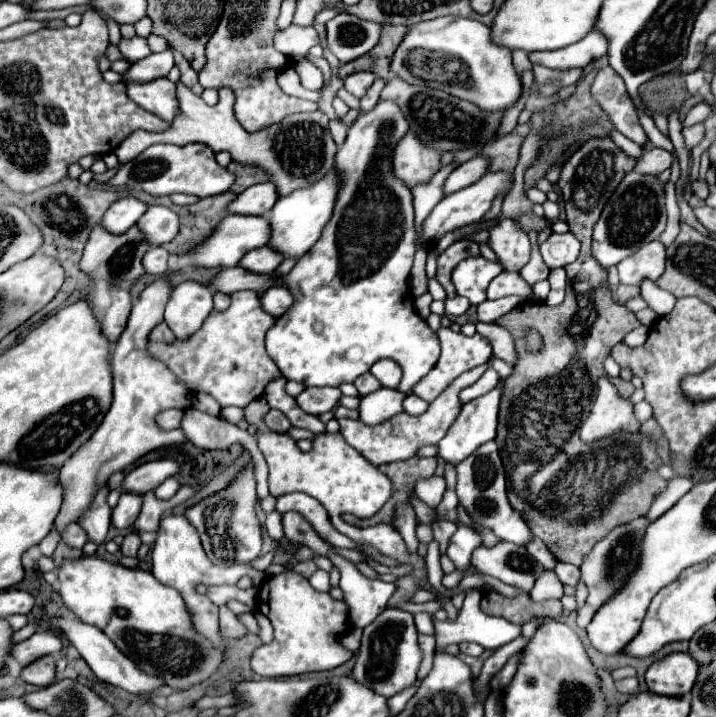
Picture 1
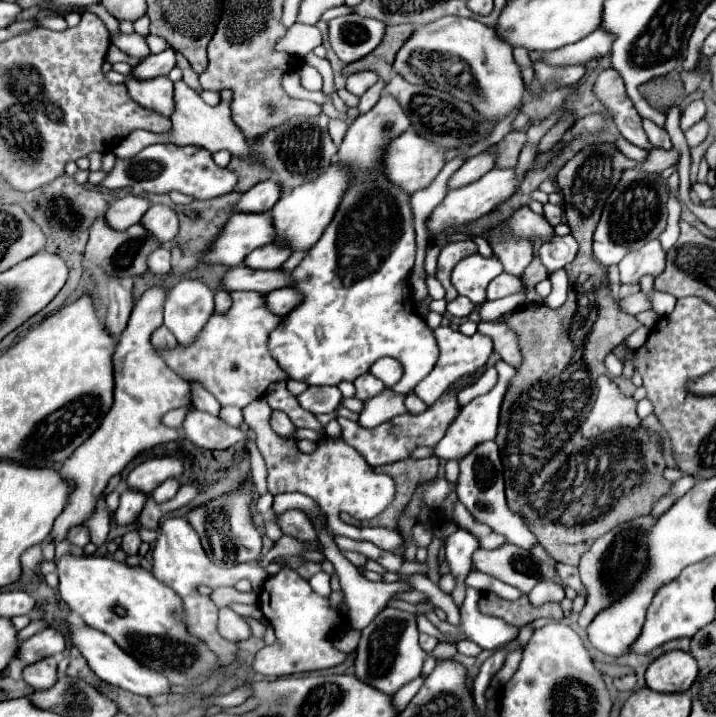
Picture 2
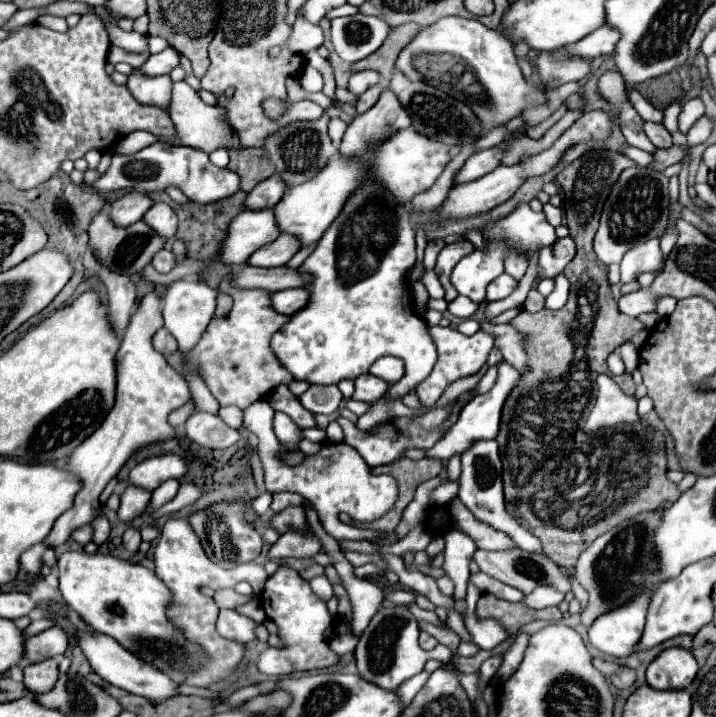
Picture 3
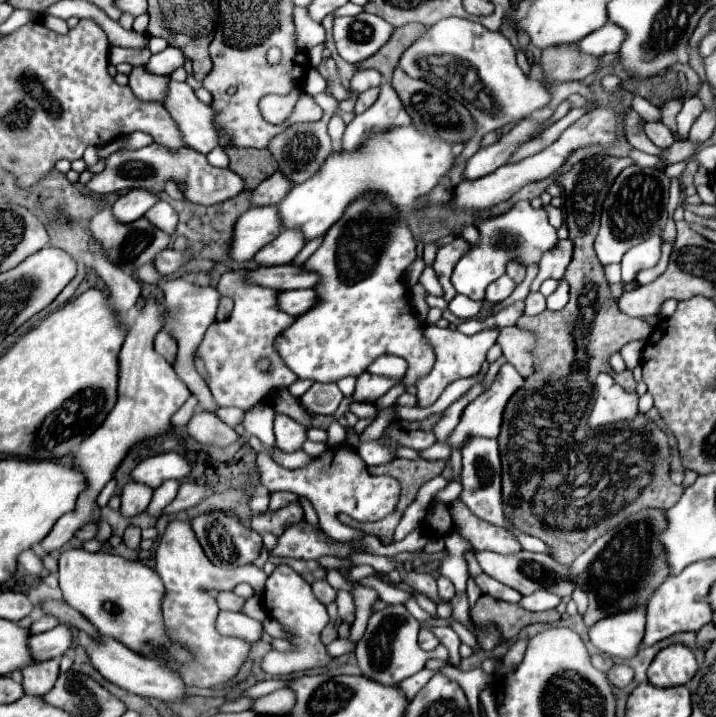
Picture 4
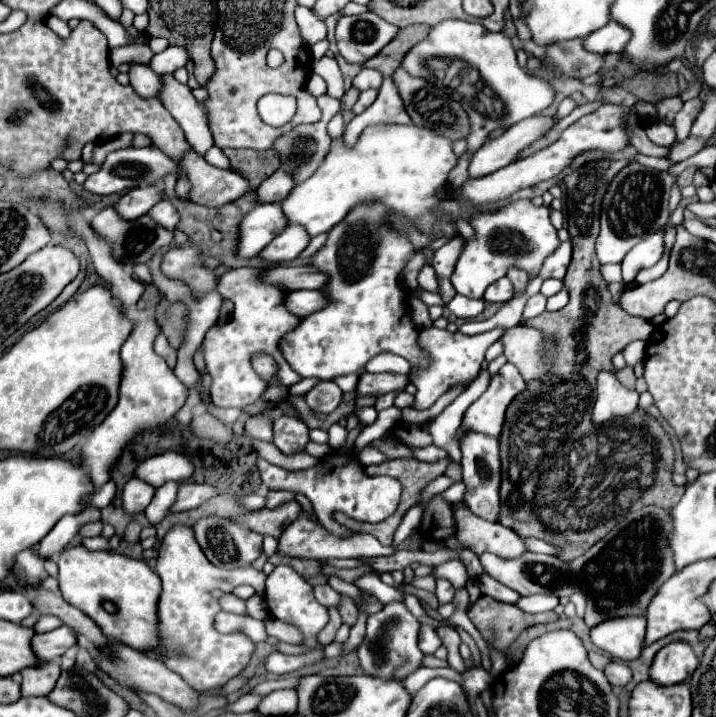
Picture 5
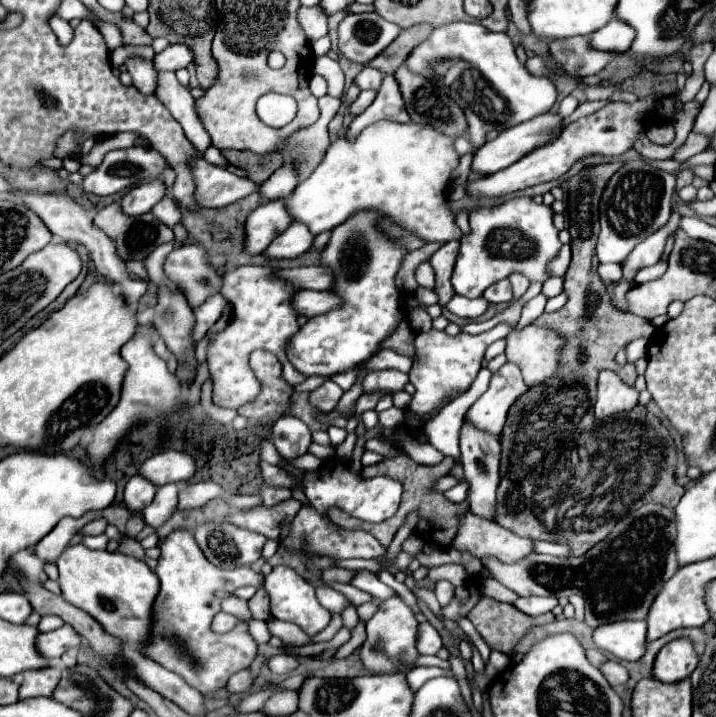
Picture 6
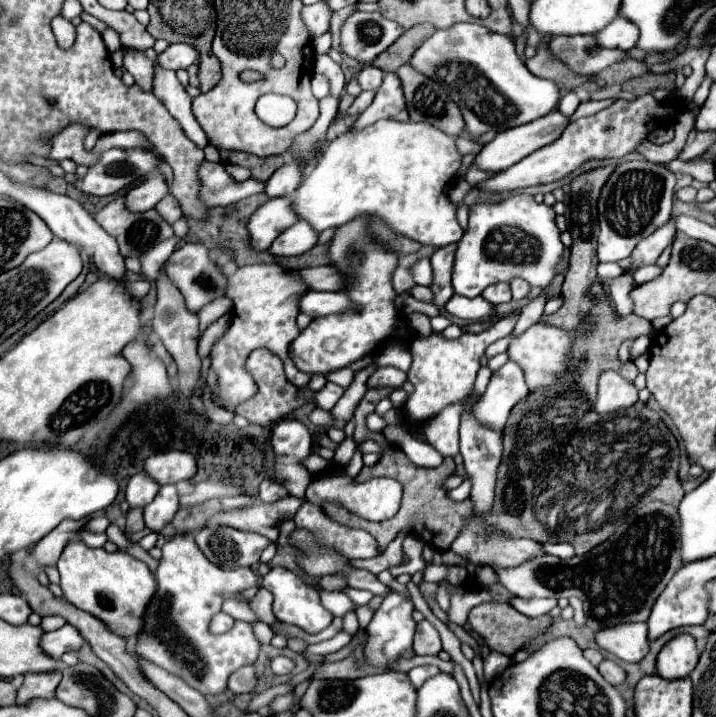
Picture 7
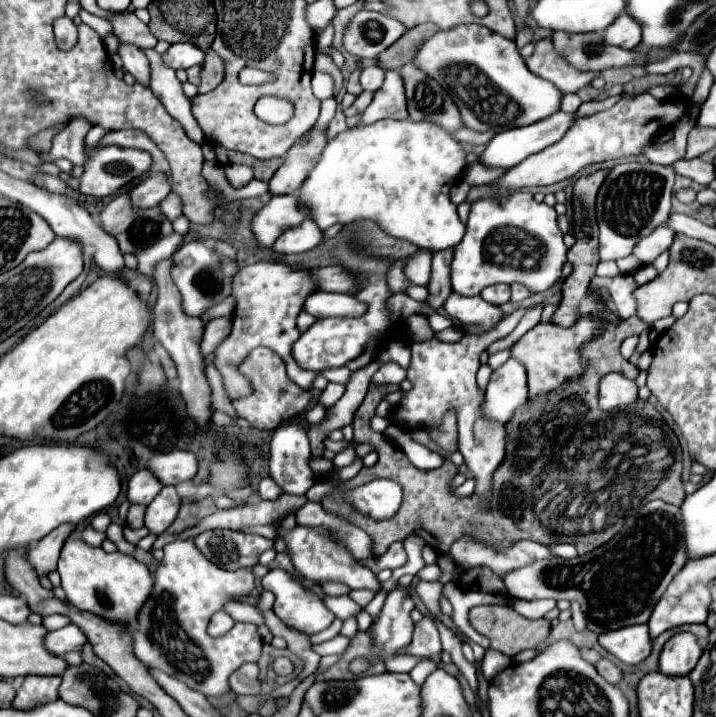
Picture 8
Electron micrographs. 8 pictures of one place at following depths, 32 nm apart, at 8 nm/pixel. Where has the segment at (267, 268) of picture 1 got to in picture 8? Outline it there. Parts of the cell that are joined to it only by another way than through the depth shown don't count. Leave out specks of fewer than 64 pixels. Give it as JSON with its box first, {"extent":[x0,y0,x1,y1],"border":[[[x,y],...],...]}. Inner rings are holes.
{"extent":[272,220,322,254],"border":[[[304,220],[304,224],[298,224],[296,228],[290,228],[284,232],[272,246],[278,254],[300,254],[306,250],[312,250],[322,240],[322,230],[312,220]]]}

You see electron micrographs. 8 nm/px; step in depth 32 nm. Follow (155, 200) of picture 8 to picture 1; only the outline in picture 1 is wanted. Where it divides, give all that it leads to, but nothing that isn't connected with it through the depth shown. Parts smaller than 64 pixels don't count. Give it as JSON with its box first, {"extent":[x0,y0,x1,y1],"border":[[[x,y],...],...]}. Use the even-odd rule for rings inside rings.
{"extent":[102,198,146,236],"border":[[[120,198],[116,200],[106,214],[102,216],[102,226],[106,232],[112,232],[114,236],[120,232],[126,232],[128,228],[132,228],[136,224],[136,220],[146,212],[146,204],[136,200],[136,198]]]}

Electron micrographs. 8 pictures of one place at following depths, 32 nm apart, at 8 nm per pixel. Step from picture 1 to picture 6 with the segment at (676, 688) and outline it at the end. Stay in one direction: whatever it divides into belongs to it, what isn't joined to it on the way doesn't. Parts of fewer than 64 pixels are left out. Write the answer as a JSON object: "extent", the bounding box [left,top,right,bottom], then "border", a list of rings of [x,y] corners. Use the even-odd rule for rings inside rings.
{"extent":[652,638,698,684],"border":[[[680,638],[672,640],[658,652],[652,676],[664,684],[680,682],[688,678],[696,666],[698,666],[698,656],[692,648],[692,642],[688,638]]]}

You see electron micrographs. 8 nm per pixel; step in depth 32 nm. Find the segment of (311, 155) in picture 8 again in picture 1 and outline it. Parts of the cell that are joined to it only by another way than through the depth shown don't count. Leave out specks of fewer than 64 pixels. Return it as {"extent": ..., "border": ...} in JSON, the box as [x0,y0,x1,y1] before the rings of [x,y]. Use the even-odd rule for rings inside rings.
{"extent":[228,182,278,216],"border":[[[262,182],[246,188],[228,204],[230,214],[242,214],[242,216],[266,216],[272,206],[276,204],[278,194],[272,182]]]}

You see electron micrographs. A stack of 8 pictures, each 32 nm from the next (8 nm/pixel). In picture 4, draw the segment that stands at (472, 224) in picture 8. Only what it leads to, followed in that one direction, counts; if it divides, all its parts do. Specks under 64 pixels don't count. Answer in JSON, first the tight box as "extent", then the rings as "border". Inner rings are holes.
{"extent":[452,200,558,300],"border":[[[520,200],[516,202],[506,214],[498,218],[488,218],[478,224],[480,230],[480,244],[472,246],[456,264],[452,272],[452,284],[458,294],[464,294],[472,300],[484,300],[484,290],[490,282],[500,278],[506,270],[508,260],[520,260],[522,264],[538,264],[540,256],[554,248],[558,238],[556,238],[556,228],[550,226],[544,208],[534,210],[530,202]]]}

